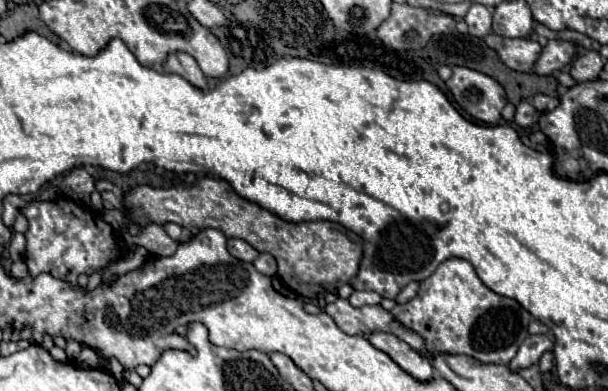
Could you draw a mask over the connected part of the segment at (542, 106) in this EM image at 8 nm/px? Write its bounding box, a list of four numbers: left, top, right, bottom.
[532,94,559,113]

